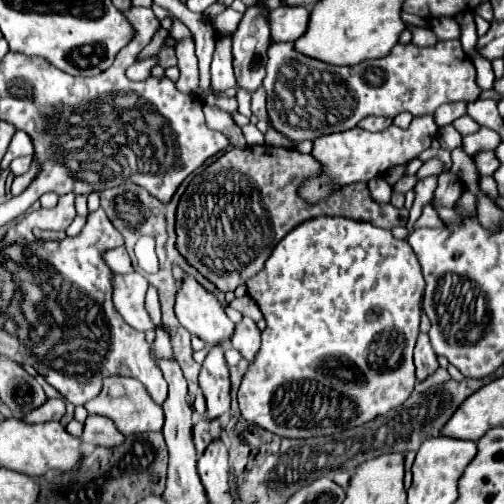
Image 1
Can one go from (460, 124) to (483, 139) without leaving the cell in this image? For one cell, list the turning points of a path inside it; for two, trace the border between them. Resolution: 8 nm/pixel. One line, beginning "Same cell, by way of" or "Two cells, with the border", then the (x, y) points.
Two cells, with the border (463, 136), (476, 134), (476, 132), (481, 127)

